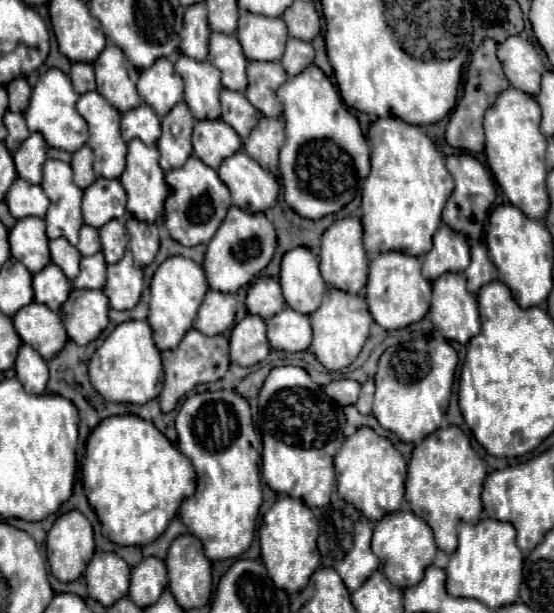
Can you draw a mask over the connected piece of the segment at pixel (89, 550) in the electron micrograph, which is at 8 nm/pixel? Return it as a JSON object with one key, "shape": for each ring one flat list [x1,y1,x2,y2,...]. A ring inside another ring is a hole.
{"shape":[[80,511,62,513,54,521,52,529,48,531,46,551,48,551,50,571,52,571,52,575,56,579,60,579,60,581,74,581,74,579,82,577,82,573,84,573,90,557,94,555,94,535,92,535,90,521]]}

